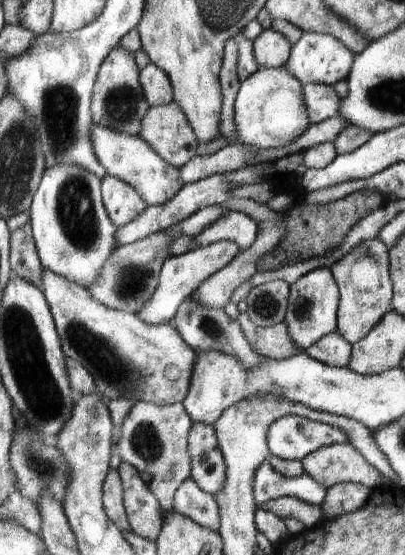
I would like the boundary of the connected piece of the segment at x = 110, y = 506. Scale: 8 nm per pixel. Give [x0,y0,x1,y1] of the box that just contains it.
[102,467,132,534]

